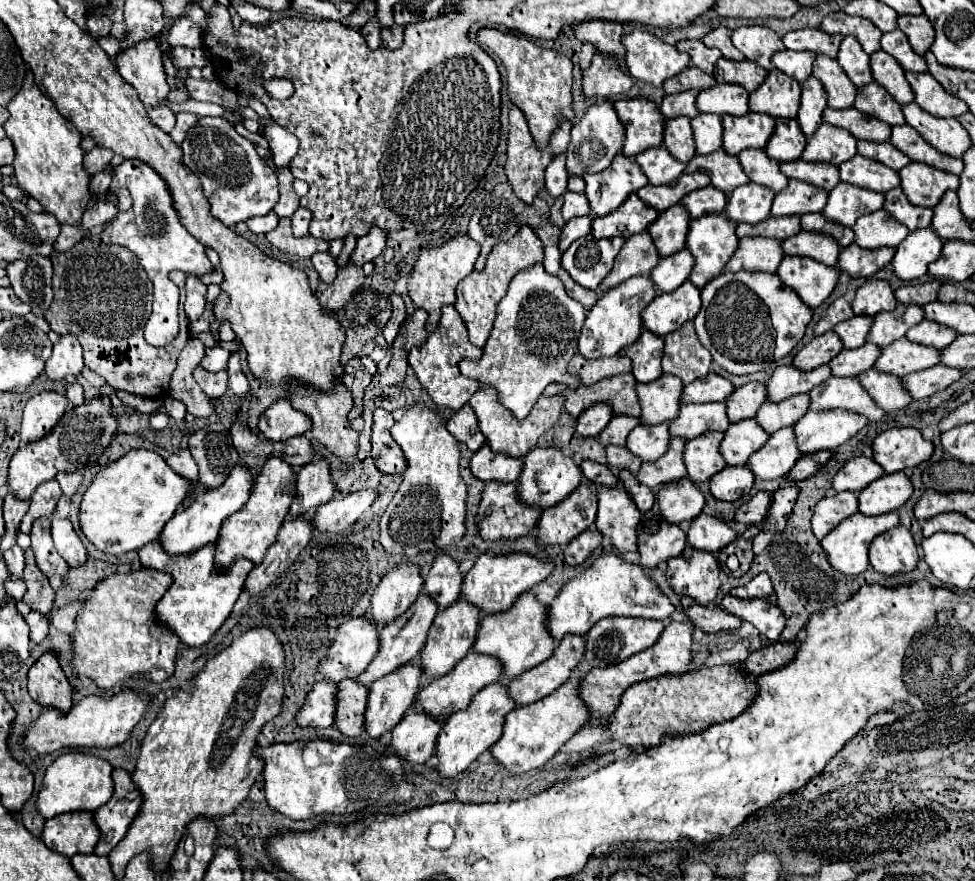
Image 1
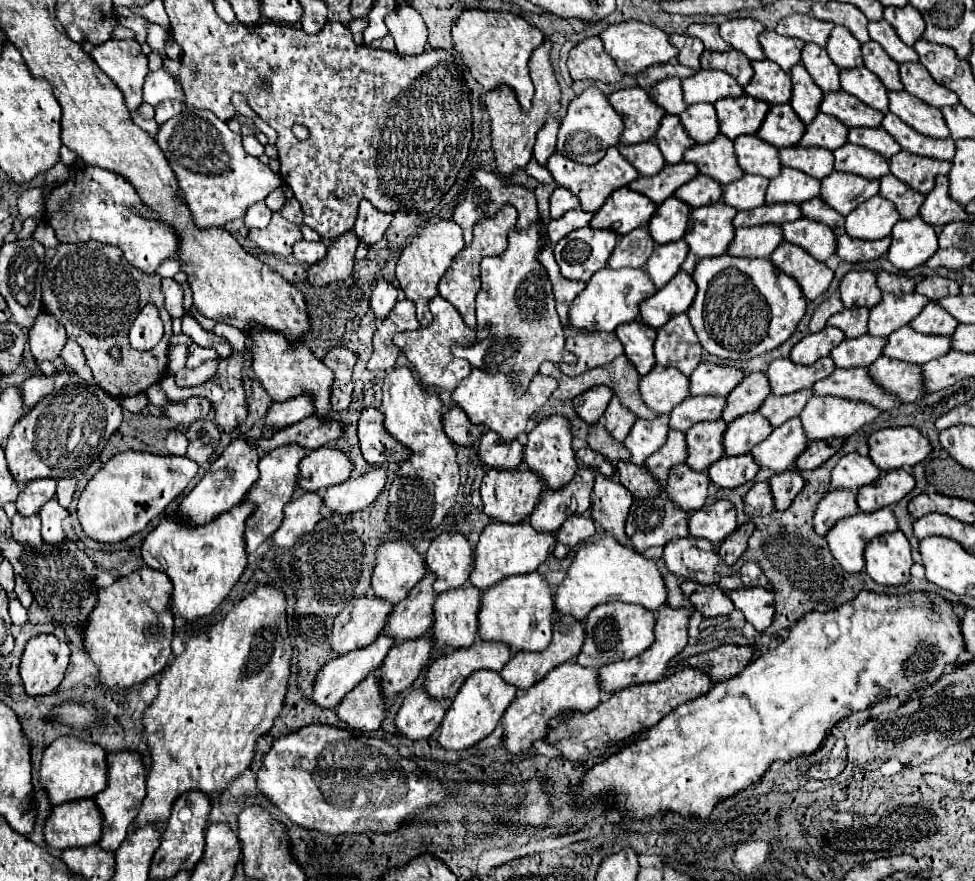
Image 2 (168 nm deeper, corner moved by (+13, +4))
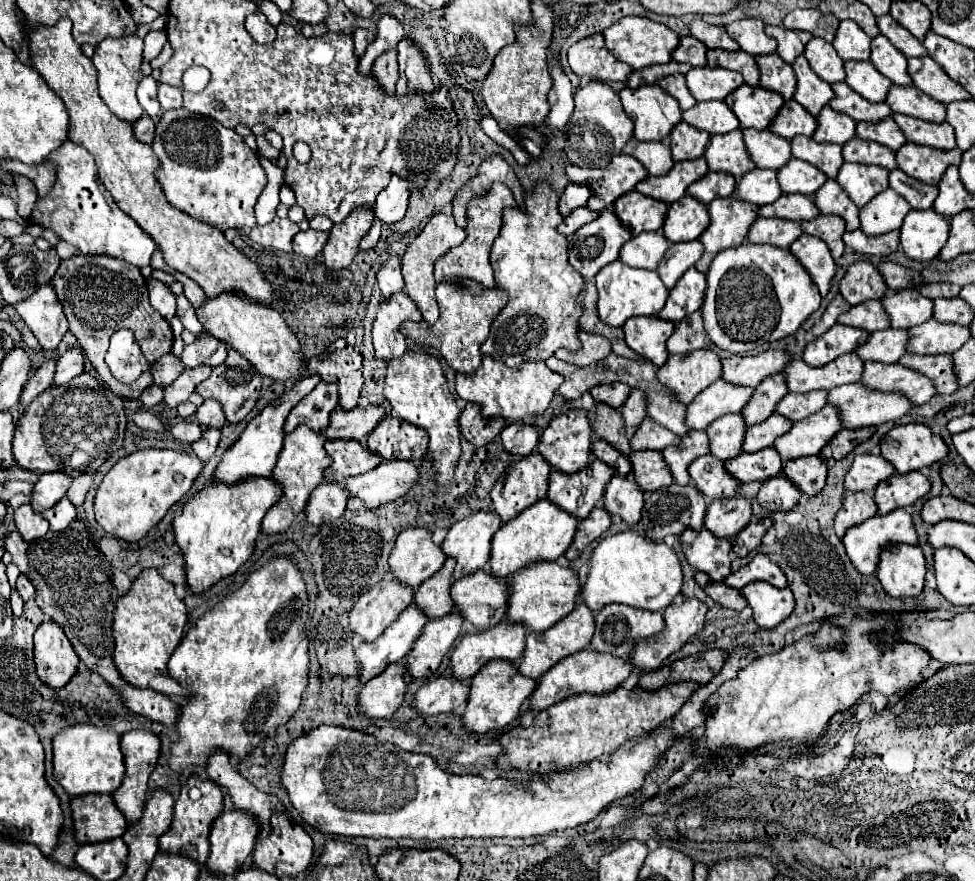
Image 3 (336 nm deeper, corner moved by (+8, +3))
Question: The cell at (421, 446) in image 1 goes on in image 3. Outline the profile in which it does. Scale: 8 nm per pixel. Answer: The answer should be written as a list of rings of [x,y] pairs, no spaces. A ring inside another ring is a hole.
[[[408,350],[406,356],[390,360],[386,370],[384,396],[390,402],[394,416],[428,432],[430,436],[428,452],[432,456],[436,484],[440,488],[448,486],[454,480],[454,470],[460,458],[460,432],[458,432],[460,408],[456,406],[448,390],[448,382],[442,374],[440,362],[434,356],[428,356],[420,350]]]

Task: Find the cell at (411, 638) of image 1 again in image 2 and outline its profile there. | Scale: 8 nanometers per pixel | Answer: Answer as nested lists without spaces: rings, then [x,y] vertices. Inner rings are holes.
[[[427,573],[409,591],[409,595],[401,603],[395,605],[383,633],[391,635],[397,641],[417,639],[417,637],[429,633],[429,627],[433,625],[435,597],[437,597],[437,593],[433,591],[433,575]]]

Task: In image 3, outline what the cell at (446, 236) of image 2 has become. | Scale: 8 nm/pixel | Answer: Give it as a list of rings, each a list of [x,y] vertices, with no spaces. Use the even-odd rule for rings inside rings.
[[[440,212],[430,218],[430,222],[424,226],[424,230],[416,236],[416,240],[408,246],[406,254],[402,256],[402,276],[406,282],[406,294],[416,302],[428,324],[434,324],[438,320],[438,304],[434,298],[434,288],[436,288],[434,264],[440,256],[444,256],[450,248],[462,244],[464,240],[466,240],[466,230],[456,226],[454,216],[448,212]]]

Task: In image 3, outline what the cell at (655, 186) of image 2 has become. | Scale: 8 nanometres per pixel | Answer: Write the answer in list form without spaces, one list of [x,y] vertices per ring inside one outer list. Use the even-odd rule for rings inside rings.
[[[696,158],[696,160],[688,160],[688,162],[676,162],[668,174],[660,176],[660,178],[648,176],[642,182],[638,182],[636,190],[644,196],[672,204],[672,202],[680,200],[686,194],[686,188],[692,182],[700,180],[706,172],[708,172],[708,164],[704,158]]]

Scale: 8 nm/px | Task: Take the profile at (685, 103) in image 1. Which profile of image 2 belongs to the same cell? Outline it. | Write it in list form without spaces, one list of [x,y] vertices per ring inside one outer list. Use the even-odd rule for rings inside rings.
[[[677,77],[673,79],[663,79],[661,83],[653,85],[649,89],[649,97],[659,103],[667,113],[679,115],[681,111],[687,109],[687,103],[683,101],[683,91],[681,91],[681,81]]]

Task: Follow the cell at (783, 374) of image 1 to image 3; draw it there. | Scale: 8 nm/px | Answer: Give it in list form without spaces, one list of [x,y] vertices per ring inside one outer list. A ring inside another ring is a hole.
[[[842,354],[826,366],[812,368],[802,360],[790,360],[784,368],[786,386],[790,392],[826,390],[850,382],[858,382],[862,376],[862,360],[856,354]]]

